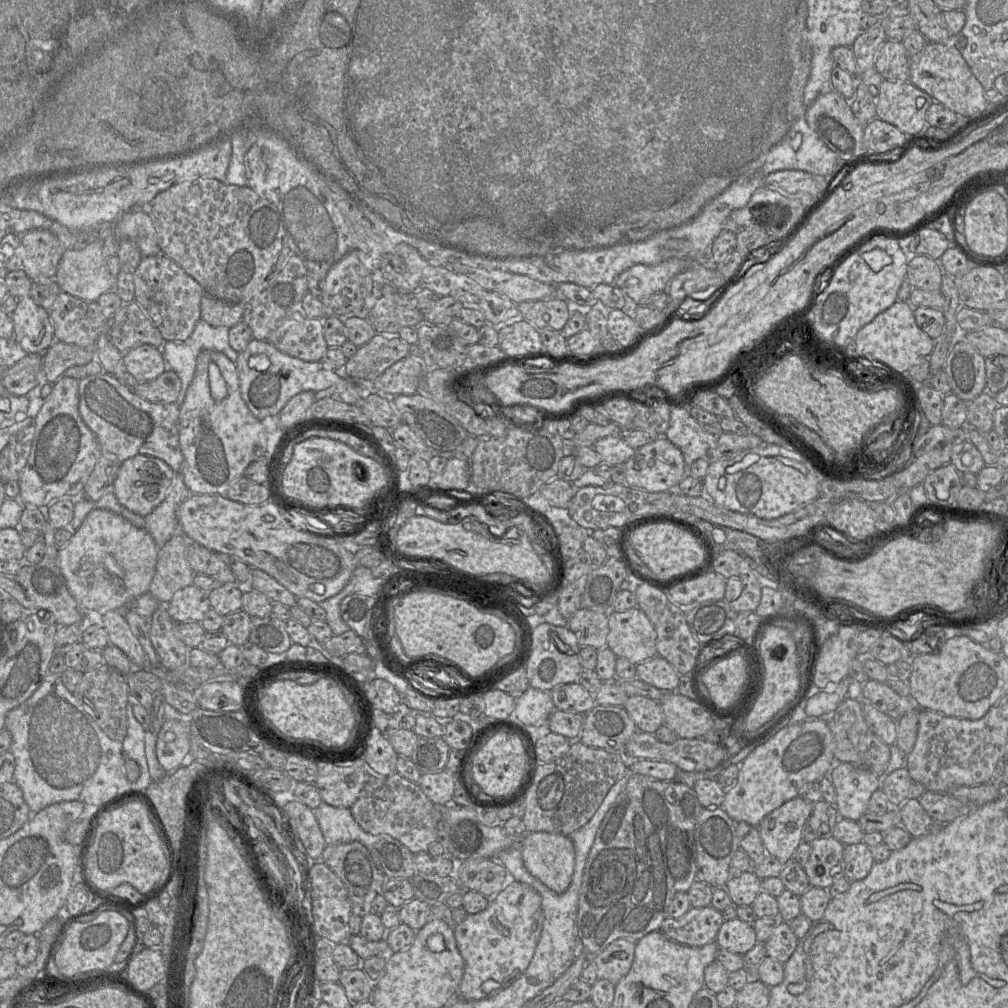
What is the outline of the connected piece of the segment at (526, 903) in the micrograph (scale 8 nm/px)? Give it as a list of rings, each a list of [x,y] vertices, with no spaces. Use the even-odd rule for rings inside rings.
[[[511,877],[511,882],[489,899],[489,905],[485,910],[468,914],[453,930],[457,948],[464,960],[464,972],[458,987],[457,999],[476,1001],[487,998],[520,977],[530,964],[542,932],[544,913],[541,896],[529,885],[515,881]]]

